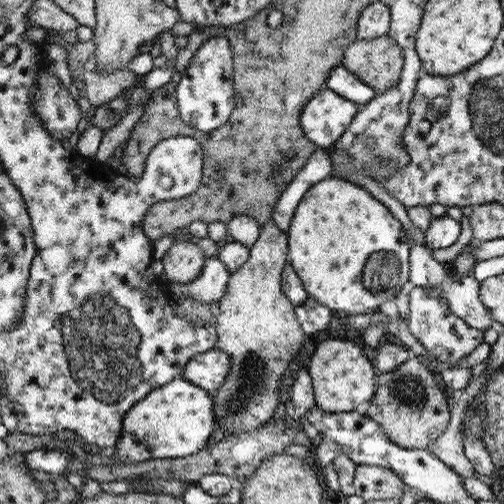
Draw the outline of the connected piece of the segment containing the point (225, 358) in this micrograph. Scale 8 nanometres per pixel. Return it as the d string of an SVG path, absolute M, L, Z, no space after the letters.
M214 348L190 359L183 368L182 377L213 392L223 385L230 371L231 356Z

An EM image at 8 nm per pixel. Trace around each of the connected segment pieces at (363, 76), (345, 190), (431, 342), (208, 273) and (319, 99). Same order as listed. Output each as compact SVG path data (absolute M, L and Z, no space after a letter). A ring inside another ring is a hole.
M384 35L370 40L356 39L344 51L341 65L350 72L355 73L364 84L374 88L376 92L383 93L401 82L401 73L404 64L403 50L400 50L398 41Z
M329 176L325 180L316 182L314 186L310 186L310 190L304 194L304 198L300 200L294 216L292 216L291 224L287 230L288 241L290 242L290 264L294 267L297 275L302 280L306 292L310 294L310 297L320 301L320 304L326 305L336 315L342 316L358 316L358 314L370 314L376 312L380 308L382 302L386 302L390 296L393 296L404 286L404 282L408 280L408 234L402 224L394 218L394 216L388 211L388 208L373 198L364 188L349 182L348 180L342 180ZM362 242L378 242L378 248L374 250L372 256L362 256Z
M417 286L410 292L408 330L428 353L442 362L457 362L468 356L476 346L484 343L484 330L472 329L466 321L456 317L448 308L447 300L432 287Z
M217 256L206 257L201 274L192 282L166 283L169 298L175 302L184 296L193 296L217 313L219 300L224 296L230 275L231 272Z
M325 87L303 106L300 126L310 142L328 150L354 122L354 114L358 114L355 101Z

